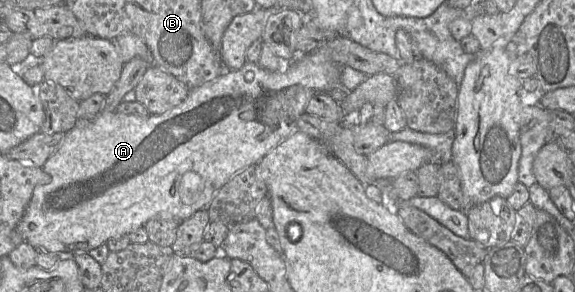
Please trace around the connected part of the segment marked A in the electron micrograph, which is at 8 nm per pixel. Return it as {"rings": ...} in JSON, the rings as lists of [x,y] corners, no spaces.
{"rings":[[[322,53],[298,54],[283,70],[269,71],[256,63],[246,62],[242,68],[232,71],[224,71],[214,80],[206,82],[198,87],[189,89],[185,100],[161,115],[150,114],[147,117],[126,115],[116,112],[101,111],[96,117],[79,123],[65,133],[60,147],[46,160],[42,169],[50,175],[51,180],[44,185],[37,185],[30,202],[16,227],[17,233],[23,242],[30,244],[34,249],[45,249],[57,253],[60,259],[64,255],[88,253],[90,250],[105,244],[112,238],[117,238],[143,227],[150,219],[162,218],[181,222],[196,211],[207,209],[216,192],[227,183],[235,174],[249,166],[256,165],[265,155],[274,149],[294,132],[298,131],[296,125],[298,118],[305,113],[307,102],[313,95],[329,93],[340,84],[341,68],[328,60]]]}

